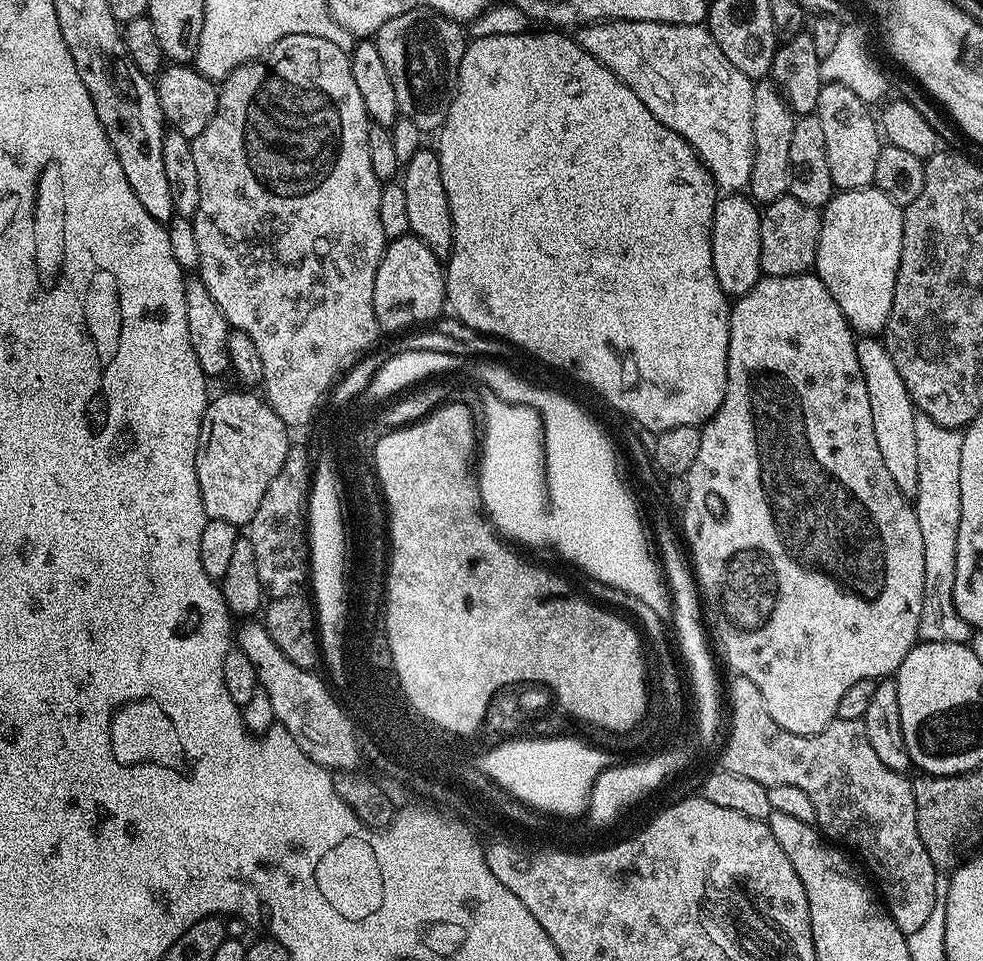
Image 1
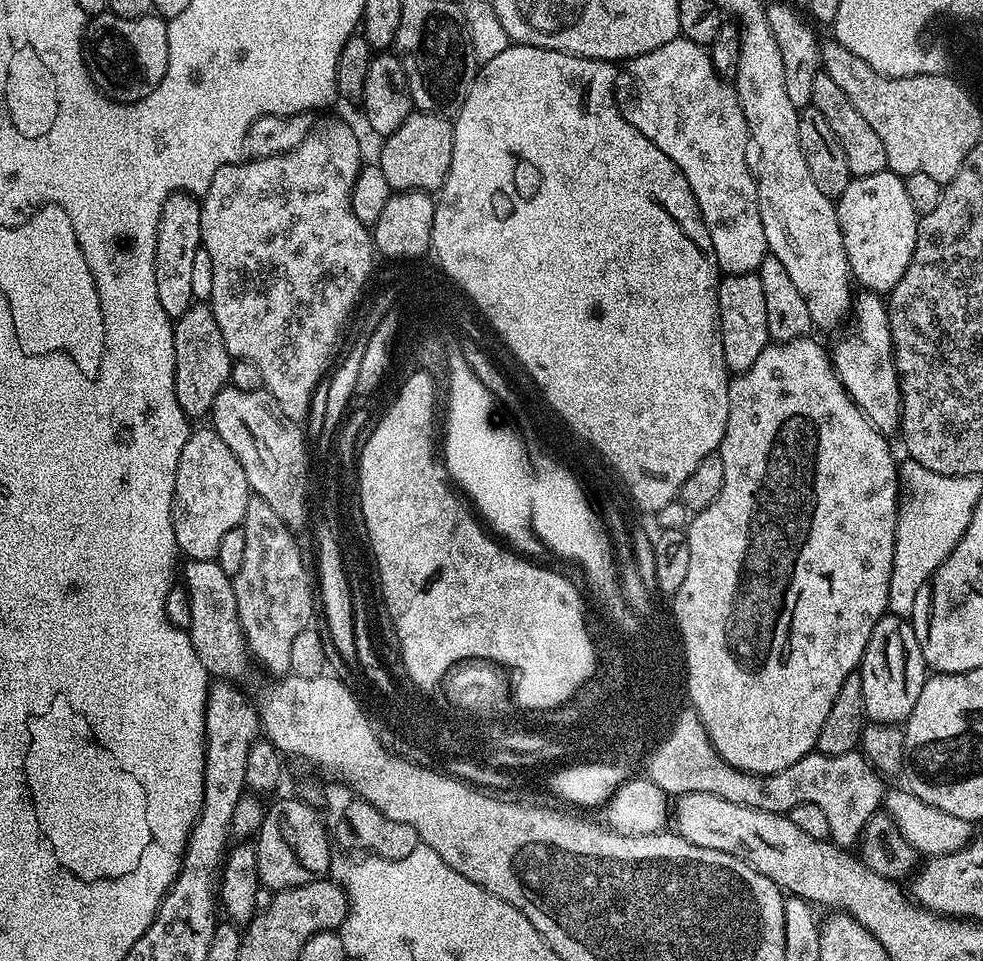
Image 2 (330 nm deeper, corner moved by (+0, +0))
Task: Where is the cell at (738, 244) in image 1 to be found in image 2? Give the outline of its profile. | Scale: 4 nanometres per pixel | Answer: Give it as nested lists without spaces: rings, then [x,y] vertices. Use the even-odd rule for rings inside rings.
[[[756,272],[724,276],[718,294],[720,307],[720,333],[722,334],[722,354],[726,358],[729,373],[739,374],[754,366],[758,354],[768,343],[766,326],[766,298],[762,294],[762,278]]]

